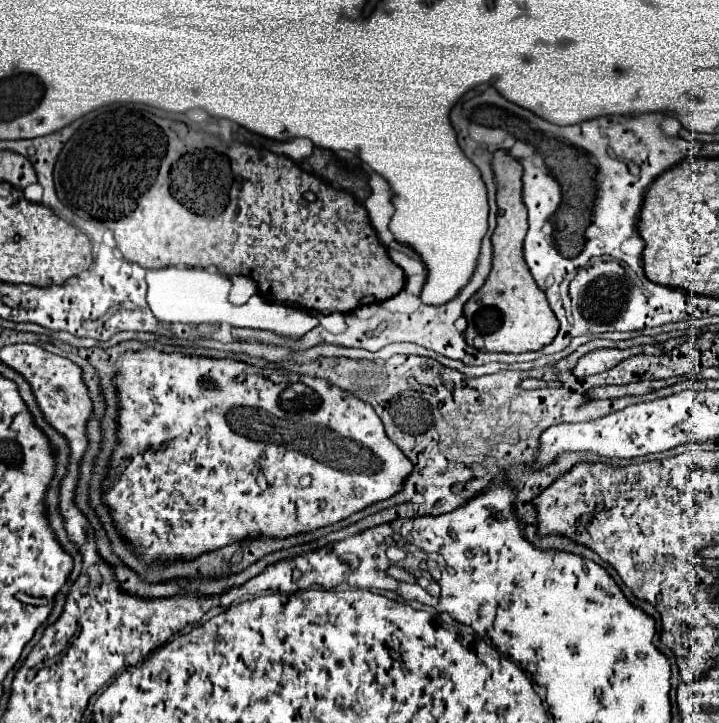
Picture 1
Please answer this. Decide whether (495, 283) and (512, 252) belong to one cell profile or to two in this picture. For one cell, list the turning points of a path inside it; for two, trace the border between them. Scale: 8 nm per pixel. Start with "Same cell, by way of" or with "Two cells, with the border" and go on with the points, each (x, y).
Same cell, by way of (503, 266)

